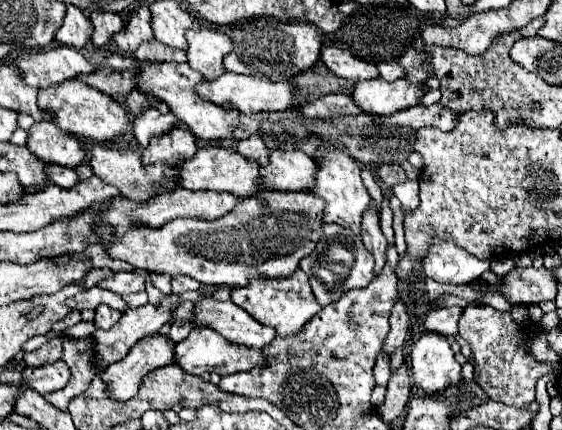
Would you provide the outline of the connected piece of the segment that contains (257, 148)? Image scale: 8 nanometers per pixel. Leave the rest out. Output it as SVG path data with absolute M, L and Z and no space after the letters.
M250 136L246 140L240 140L234 144L234 150L240 150L240 154L246 154L246 158L254 158L262 166L268 164L268 148L260 136Z

